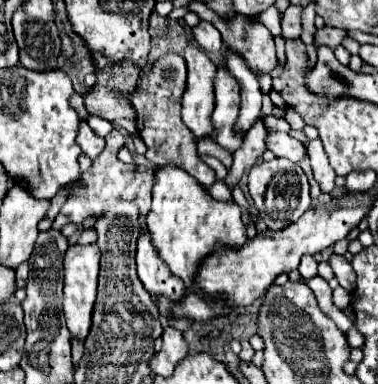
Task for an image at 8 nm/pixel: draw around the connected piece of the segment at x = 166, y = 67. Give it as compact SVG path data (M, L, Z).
M169 52L153 62L153 66L137 80L135 92L129 96L131 106L137 114L137 130L143 142L147 144L147 160L157 168L161 166L177 166L189 172L203 188L211 188L215 182L215 172L199 158L197 146L193 142L193 134L185 128L181 120L181 96L185 92L185 58Z

